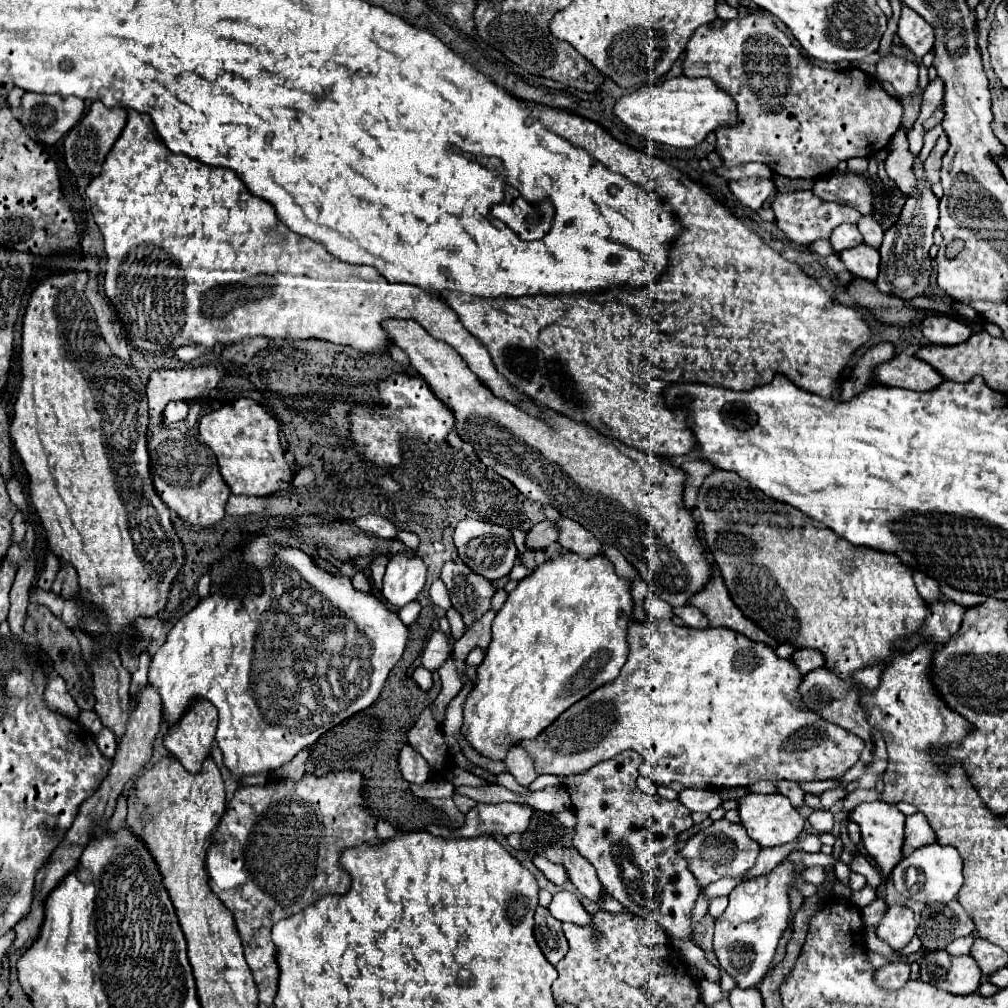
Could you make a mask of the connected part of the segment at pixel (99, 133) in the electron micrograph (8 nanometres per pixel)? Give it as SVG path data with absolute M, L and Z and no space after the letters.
M93 102L89 112L65 136L63 146L65 146L65 162L67 162L69 170L75 176L95 178L101 170L101 164L103 164L107 152L119 138L125 122L127 122L127 112L123 108L107 108L107 106L103 106L103 102Z

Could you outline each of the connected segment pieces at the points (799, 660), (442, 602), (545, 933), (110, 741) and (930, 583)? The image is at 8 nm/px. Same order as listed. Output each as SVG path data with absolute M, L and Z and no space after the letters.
M811 648L797 650L791 658L797 664L797 668L801 670L801 674L807 674L811 670L817 670L817 668L823 668L825 666L823 654L819 654L819 650L811 650Z
M435 580L435 582L433 582L429 594L431 594L431 600L433 600L437 606L441 606L443 610L449 610L449 608L451 608L451 600L449 600L447 588L443 586L441 580Z
M537 906L535 910L535 926L533 926L533 934L535 934L535 940L541 948L541 952L545 954L545 958L555 966L569 950L567 946L567 940L563 936L563 930L561 930L561 922L555 920L547 908L543 906Z
M101 728L101 732L95 736L95 742L97 742L99 750L103 750L105 756L113 756L115 750L117 750L115 736L111 736L111 730L109 728Z
M915 570L913 574L915 578L915 586L919 590L919 594L925 598L925 602L935 602L939 600L939 584L933 578L927 578L925 574L919 574L919 570Z

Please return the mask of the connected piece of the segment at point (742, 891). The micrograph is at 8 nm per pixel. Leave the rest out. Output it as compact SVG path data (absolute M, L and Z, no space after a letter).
M783 860L771 874L745 880L729 894L727 910L715 920L713 952L739 988L755 988L771 968L777 942L789 928L789 890L795 876L795 866Z

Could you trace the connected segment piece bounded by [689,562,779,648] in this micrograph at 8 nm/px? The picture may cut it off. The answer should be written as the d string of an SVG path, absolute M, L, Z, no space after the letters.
M715 562L711 570L711 582L707 582L707 586L703 586L703 590L699 590L699 594L695 594L695 598L691 598L689 604L697 606L709 618L709 626L725 626L753 640L761 640L771 648L779 646L775 638L759 630L759 626L755 626L749 618L745 618L743 612L733 604Z

